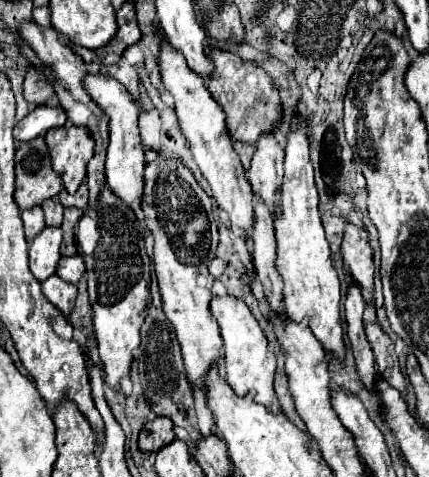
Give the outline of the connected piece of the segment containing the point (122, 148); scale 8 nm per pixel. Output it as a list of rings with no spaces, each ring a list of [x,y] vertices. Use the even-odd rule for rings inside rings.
[[[88,75],[84,81],[86,91],[92,95],[92,99],[104,109],[104,113],[110,117],[110,145],[106,155],[106,183],[110,191],[132,209],[132,203],[142,203],[144,195],[144,149],[138,135],[138,107],[124,85],[114,81],[112,77],[102,75]]]

